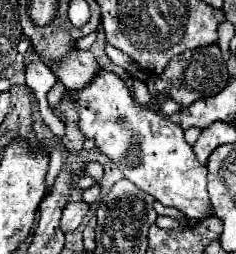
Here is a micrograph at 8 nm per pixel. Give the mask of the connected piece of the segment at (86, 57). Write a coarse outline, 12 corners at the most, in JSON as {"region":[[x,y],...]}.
{"region":[[76,50],[52,62],[66,88],[84,88],[100,64],[90,50]]}

